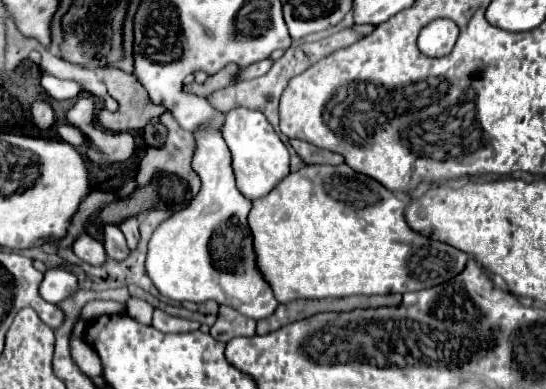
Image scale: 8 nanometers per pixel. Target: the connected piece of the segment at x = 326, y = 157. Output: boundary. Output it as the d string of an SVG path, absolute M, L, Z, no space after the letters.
M289 140L289 146L299 154L299 158L305 164L341 164L343 162L343 158L339 154L317 148L317 146L307 144L303 140Z

